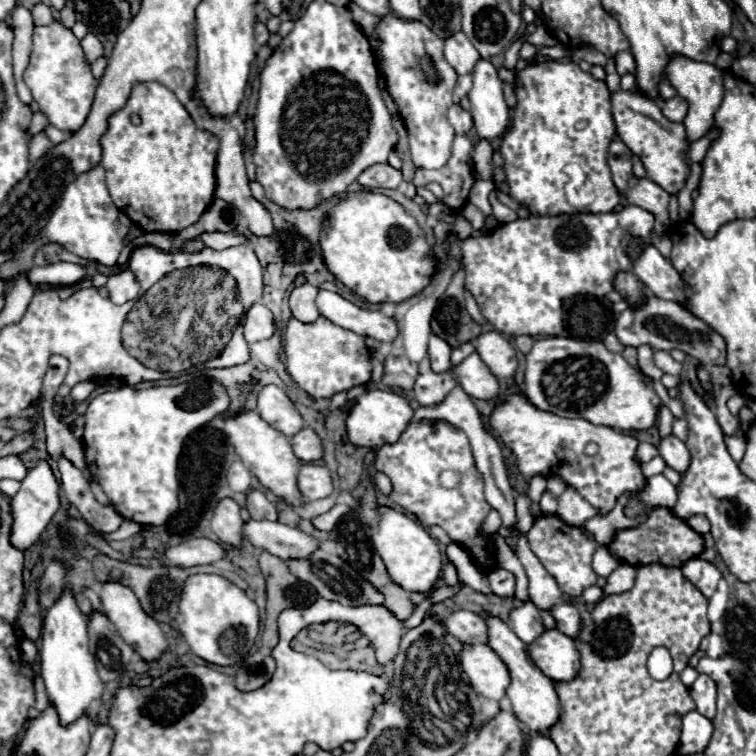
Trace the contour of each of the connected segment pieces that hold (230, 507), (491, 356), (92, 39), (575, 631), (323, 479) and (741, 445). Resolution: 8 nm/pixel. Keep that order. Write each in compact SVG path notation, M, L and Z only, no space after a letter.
M231 498L221 500L213 514L211 528L223 544L241 548L245 538L243 538L243 520L239 516L239 504Z
M491 330L477 338L477 354L491 368L491 372L499 378L511 378L517 368L517 354L513 344L501 336L501 332Z
M87 34L83 40L81 40L81 48L83 48L83 54L85 54L85 60L89 64L93 64L99 56L103 56L103 46L99 42L99 38L95 34Z
M559 604L551 610L553 618L557 620L557 630L563 632L569 638L577 638L579 636L579 628L581 628L581 616L579 610L573 604Z
M303 464L299 472L299 490L307 500L327 498L333 492L333 480L327 466Z
M739 430L735 436L727 436L725 446L727 446L731 458L735 462L739 462L743 458L743 454L745 454L745 434L743 434L743 430Z

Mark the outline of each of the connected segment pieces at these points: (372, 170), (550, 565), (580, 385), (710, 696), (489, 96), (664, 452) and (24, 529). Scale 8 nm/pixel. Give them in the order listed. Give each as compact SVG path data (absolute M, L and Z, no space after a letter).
M375 164L369 166L361 176L359 176L359 184L363 188L397 188L399 182L403 180L401 170L391 168L389 164Z
M543 514L535 518L531 530L527 532L527 542L535 556L539 558L539 562L545 566L545 570L549 570L549 574L557 580L563 594L575 598L581 596L585 588L595 584L597 574L591 568L591 558L599 544L591 536L587 536L583 528L569 526L557 514Z
M565 336L539 338L527 354L525 370L527 398L539 410L583 418L591 424L609 426L621 432L649 430L661 408L661 400L641 370L627 364L621 354L609 352L599 340L577 340Z
M699 674L695 684L689 688L691 698L697 704L697 712L701 712L705 718L713 720L715 716L715 698L717 698L717 688L715 682L707 674Z
M479 60L475 64L469 100L479 138L489 142L501 138L509 128L509 108L503 100L503 82L489 60Z
M673 434L661 440L661 444L659 444L659 456L665 460L665 464L669 468L677 470L679 474L687 472L687 464L691 464L691 454L689 454L685 442L675 438Z
M39 462L21 482L19 492L11 498L11 516L13 516L13 526L11 526L11 544L25 552L31 548L43 534L45 526L51 522L53 514L59 510L59 486L57 480L51 472L51 466L47 462Z

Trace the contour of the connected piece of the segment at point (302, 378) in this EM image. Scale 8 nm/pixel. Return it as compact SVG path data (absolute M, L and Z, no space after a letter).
M319 316L313 324L303 324L291 318L285 328L283 346L289 376L315 400L331 398L333 394L365 384L371 378L371 352L365 346L365 336L339 328L325 316Z

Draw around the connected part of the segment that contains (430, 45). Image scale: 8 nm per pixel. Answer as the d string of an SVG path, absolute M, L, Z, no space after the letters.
M393 14L383 16L377 24L377 40L377 66L385 76L387 92L397 102L399 116L409 130L413 164L417 168L441 168L451 156L455 136L447 120L447 108L453 104L451 94L457 82L457 72L443 56L443 40L423 22L407 22Z

